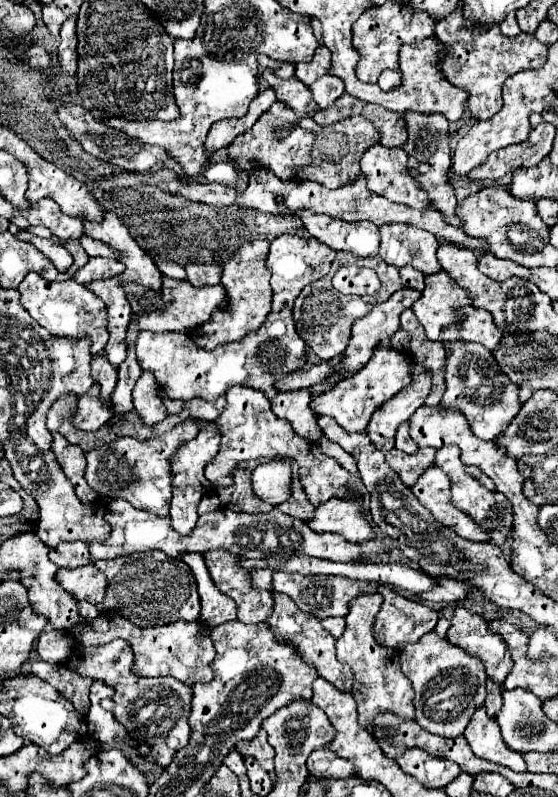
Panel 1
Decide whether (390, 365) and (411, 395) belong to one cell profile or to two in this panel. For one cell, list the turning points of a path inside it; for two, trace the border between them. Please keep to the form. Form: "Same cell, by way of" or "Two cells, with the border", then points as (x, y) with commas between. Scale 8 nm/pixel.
Two cells, with the border (366, 431), (374, 412), (386, 404), (388, 400), (394, 398), (400, 390), (403, 390), (413, 382), (413, 374), (410, 372), (413, 362)

